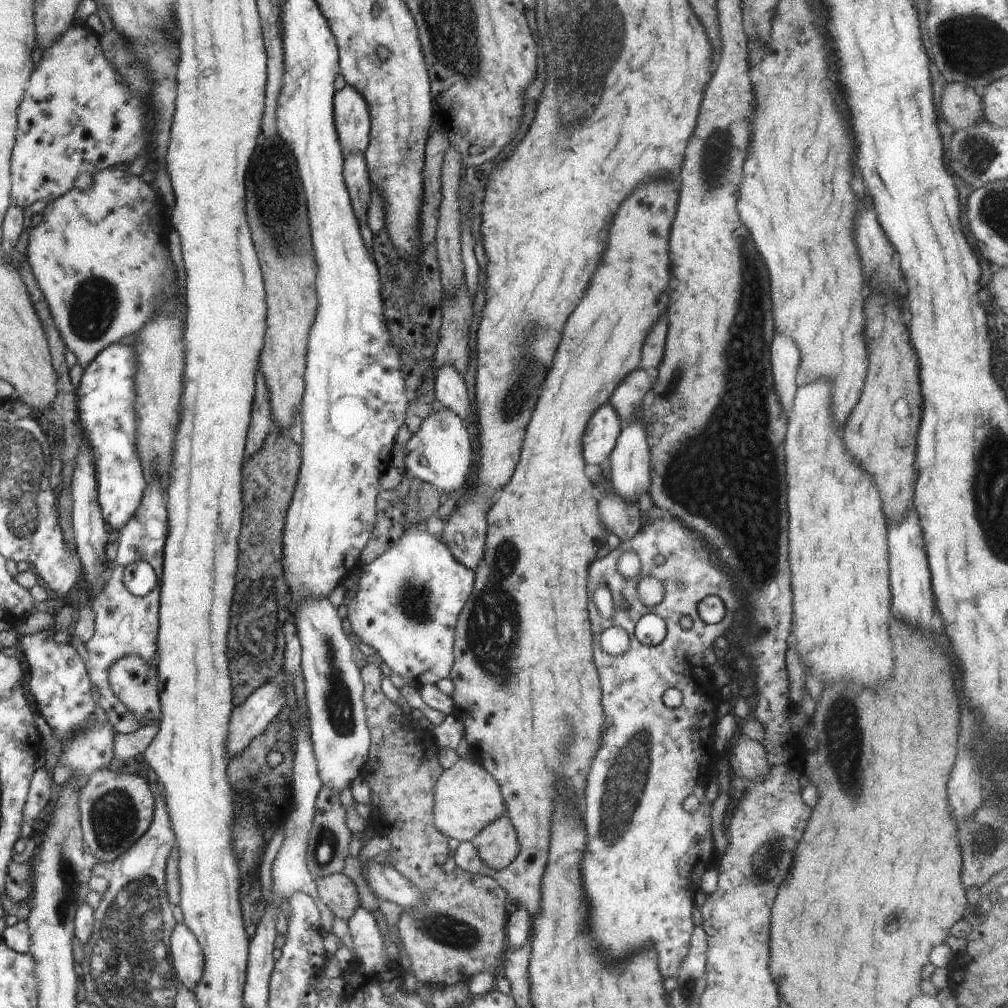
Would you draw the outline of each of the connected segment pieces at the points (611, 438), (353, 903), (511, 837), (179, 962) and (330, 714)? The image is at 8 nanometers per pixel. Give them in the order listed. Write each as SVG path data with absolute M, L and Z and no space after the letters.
M606 401L588 421L583 436L583 457L585 464L600 464L614 450L623 423Z
M344 872L315 880L322 902L342 920L348 920L360 907L359 890Z
M507 814L484 827L471 843L482 862L496 871L506 868L520 850L516 829Z
M182 922L171 932L170 954L180 982L195 991L203 975L204 955L195 934Z
M303 599L298 606L295 621L298 626L296 633L301 642L301 671L305 686L304 698L306 698L306 706L308 706L313 755L323 786L341 793L357 776L361 776L371 747L371 736L363 701L361 670L352 659L353 637L344 632L344 622L338 616L338 608L332 606L329 599L319 599L318 601Z

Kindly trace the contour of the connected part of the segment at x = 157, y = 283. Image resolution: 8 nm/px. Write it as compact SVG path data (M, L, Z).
M105 169L93 178L92 188L84 192L71 188L47 204L40 224L28 231L29 242L24 250L58 332L83 369L104 348L138 333L157 311L161 298L171 295L171 286L176 281L173 278L176 270L166 246L170 215L150 184L128 170Z

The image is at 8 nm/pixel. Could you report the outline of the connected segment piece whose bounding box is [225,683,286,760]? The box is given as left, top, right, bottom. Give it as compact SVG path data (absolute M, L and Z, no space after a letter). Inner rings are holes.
M276 683L263 684L254 689L238 708L235 706L231 710L225 740L226 754L230 760L260 736L267 724L286 705L283 687Z

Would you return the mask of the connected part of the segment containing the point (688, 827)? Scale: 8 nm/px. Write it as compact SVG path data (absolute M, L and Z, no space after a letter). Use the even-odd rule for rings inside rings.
M667 515L664 518L647 518L644 519L641 524L640 530L637 532L637 535L629 541L621 541L619 546L615 550L611 550L604 558L595 560L590 568L588 575L588 608L590 612L590 622L592 622L592 634L593 634L593 659L594 664L599 672L599 678L601 680L601 703L603 706L603 711L605 714L604 719L604 728L603 735L601 736L601 743L598 752L596 753L595 759L592 761L592 768L587 776L586 781L586 808L583 806L582 810L582 820L583 827L586 828L586 848L584 848L584 856L582 856L582 862L580 862L580 878L582 878L582 888L584 888L584 896L586 896L586 904L588 904L588 928L590 928L590 934L592 934L592 940L594 940L594 946L598 950L598 954L602 956L603 962L618 962L622 963L625 959L644 951L647 947L652 947L657 954L657 965L660 974L663 976L664 980L667 978L676 978L679 973L680 965L685 959L685 956L688 954L691 936L694 930L694 923L692 922L692 910L695 908L694 896L699 890L700 881L702 875L708 868L712 867L712 850L714 847L714 839L711 831L711 816L710 816L710 806L706 803L705 790L707 788L706 784L709 783L711 776L714 771L714 764L712 764L714 755L710 754L712 752L712 742L706 742L704 740L704 735L712 736L712 732L715 732L717 721L717 709L720 702L720 689L716 686L712 680L711 666L706 666L703 660L703 652L712 647L714 640L717 636L722 636L722 632L727 630L732 622L733 614L737 611L738 602L735 601L734 594L730 588L730 578L722 574L720 568L716 568L716 562L710 560L708 556L708 550L704 548L700 536L688 528L684 528L678 519L673 517L668 517ZM625 552L634 552L638 556L639 561L641 562L640 572L633 576L632 578L624 578L617 569L617 562L620 556ZM652 575L654 578L657 578L662 582L665 588L665 597L664 600L654 608L648 608L644 606L640 599L638 598L637 584L640 582L641 577ZM680 581L684 582L684 588L678 588L677 584L680 584ZM600 584L606 584L606 588L612 593L613 599L617 602L614 606L614 616L608 620L604 618L596 609L596 605L593 599L593 591L595 591ZM706 596L718 596L724 606L726 606L726 615L724 618L716 624L707 624L700 619L698 615L697 606L701 600L704 600ZM646 613L654 613L664 619L666 623L667 633L665 634L664 640L658 644L658 646L646 646L642 644L635 635L635 624L637 620L640 620L641 616L644 616ZM682 616L688 616L692 620L692 627L690 629L684 629L680 625L680 618ZM608 627L620 627L623 628L629 636L630 642L629 647L626 649L626 652L623 652L621 655L611 655L607 652L604 652L600 648L599 638L603 630L606 630ZM668 688L678 688L683 694L683 701L680 704L680 707L671 709L666 707L662 701L662 696ZM693 794L700 800L700 806L694 814L686 812L684 807L682 807L683 801L687 796Z

